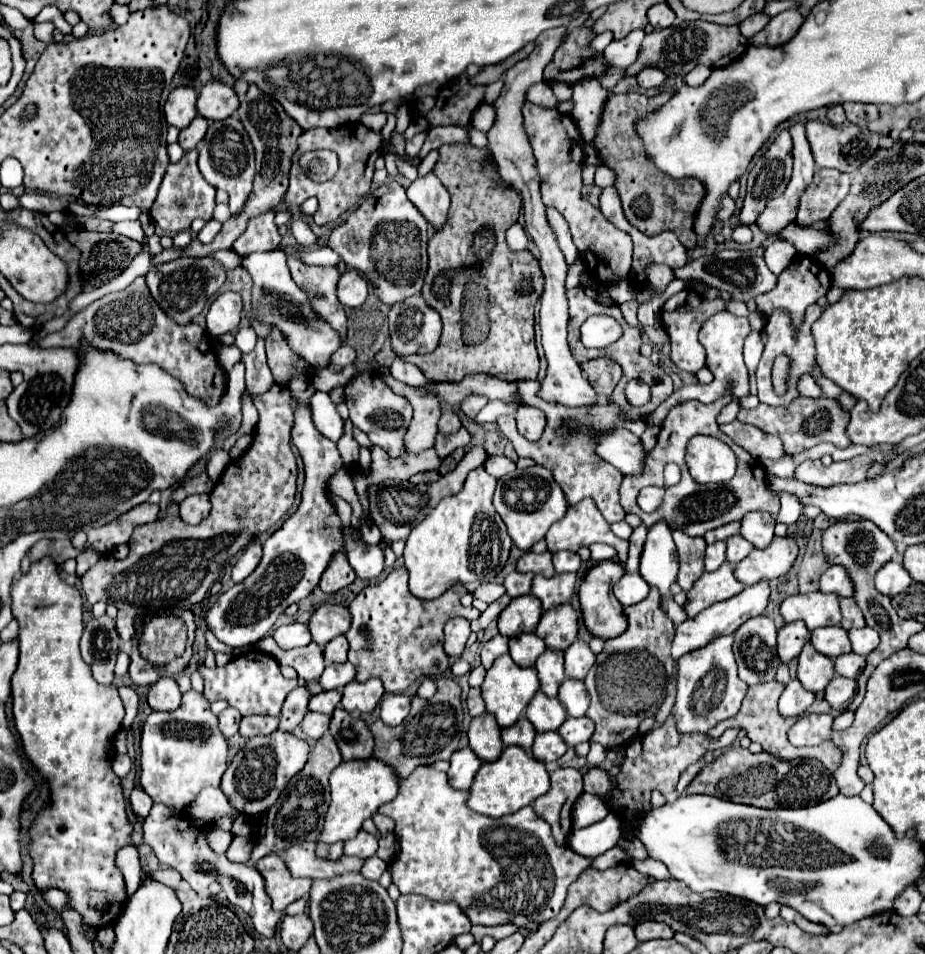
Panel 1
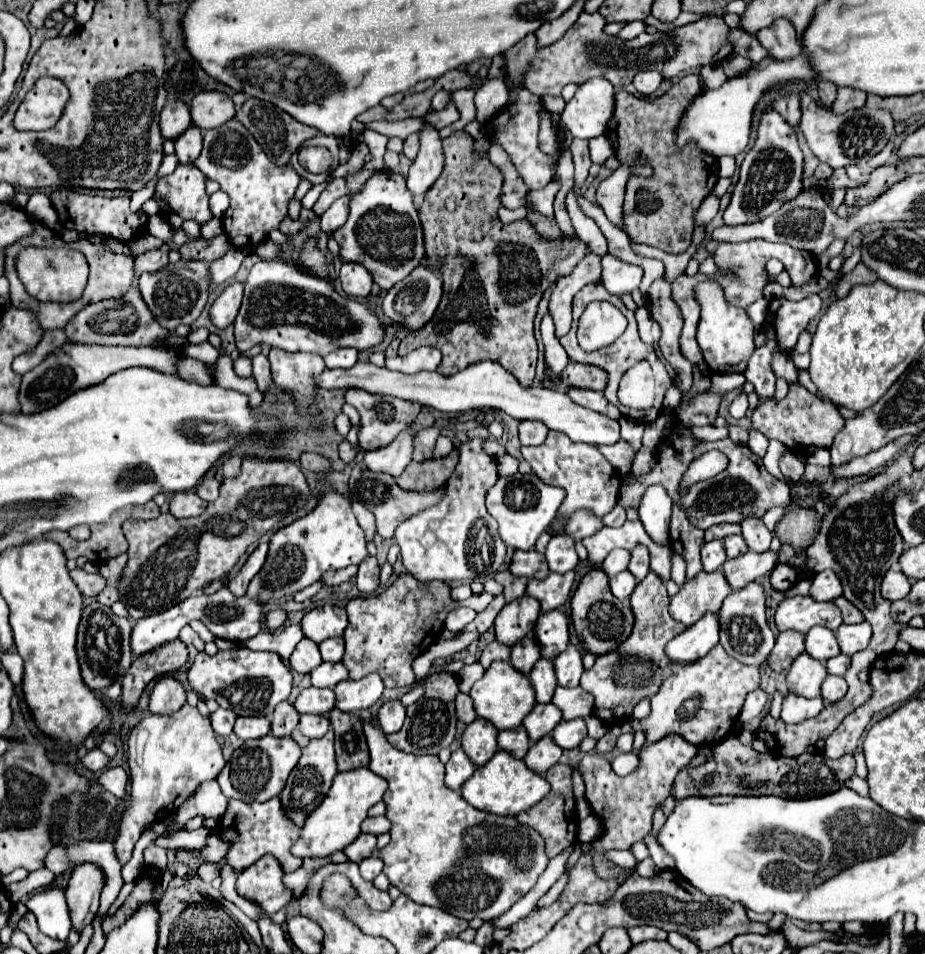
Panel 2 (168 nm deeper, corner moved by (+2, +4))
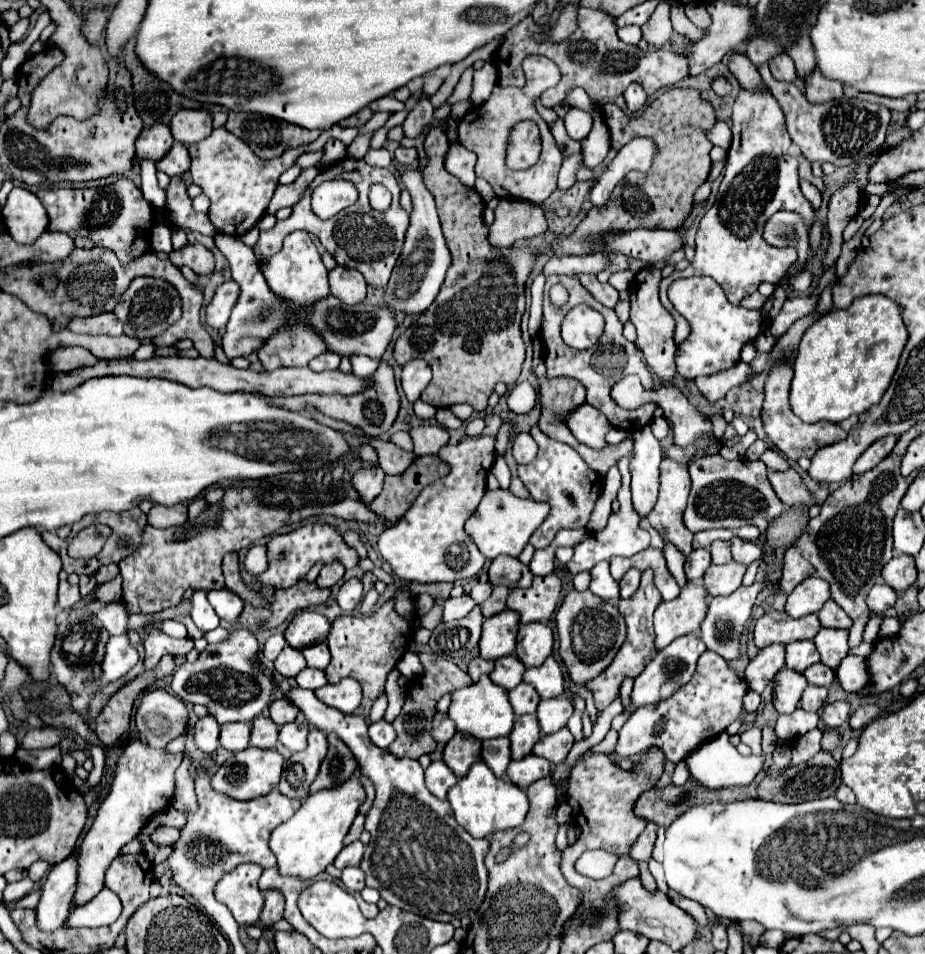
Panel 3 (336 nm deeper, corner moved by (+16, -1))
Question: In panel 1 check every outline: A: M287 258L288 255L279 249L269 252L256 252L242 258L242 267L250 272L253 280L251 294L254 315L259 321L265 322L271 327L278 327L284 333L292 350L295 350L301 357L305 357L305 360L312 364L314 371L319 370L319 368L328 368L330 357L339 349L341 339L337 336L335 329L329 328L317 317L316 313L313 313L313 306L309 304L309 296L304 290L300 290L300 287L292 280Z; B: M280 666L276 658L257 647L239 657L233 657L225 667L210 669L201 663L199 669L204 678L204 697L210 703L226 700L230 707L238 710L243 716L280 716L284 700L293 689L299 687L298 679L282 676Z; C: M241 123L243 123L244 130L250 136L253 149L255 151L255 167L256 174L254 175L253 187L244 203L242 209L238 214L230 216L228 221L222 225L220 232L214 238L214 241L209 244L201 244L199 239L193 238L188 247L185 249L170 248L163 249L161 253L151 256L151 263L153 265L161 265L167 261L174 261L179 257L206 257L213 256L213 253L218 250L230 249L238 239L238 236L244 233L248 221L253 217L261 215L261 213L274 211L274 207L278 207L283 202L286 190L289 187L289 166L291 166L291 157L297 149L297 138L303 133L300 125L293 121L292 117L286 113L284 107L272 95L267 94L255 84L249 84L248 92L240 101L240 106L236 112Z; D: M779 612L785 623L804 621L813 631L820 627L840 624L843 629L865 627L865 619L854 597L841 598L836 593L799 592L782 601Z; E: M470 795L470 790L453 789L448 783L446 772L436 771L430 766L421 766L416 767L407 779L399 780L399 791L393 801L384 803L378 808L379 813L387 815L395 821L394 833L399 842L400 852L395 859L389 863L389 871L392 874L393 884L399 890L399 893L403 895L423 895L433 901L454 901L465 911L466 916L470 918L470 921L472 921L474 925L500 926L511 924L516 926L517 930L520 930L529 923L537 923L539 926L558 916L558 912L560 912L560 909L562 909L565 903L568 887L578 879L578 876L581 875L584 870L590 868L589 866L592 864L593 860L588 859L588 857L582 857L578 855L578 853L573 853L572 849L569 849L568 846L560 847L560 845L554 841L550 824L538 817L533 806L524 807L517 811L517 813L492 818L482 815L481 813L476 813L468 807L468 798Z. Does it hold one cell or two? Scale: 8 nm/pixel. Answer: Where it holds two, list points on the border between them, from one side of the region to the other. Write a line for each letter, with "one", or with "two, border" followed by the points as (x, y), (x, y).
A: one
B: one
C: one
D: two, border (841, 598), (839, 601), (840, 623)
E: one

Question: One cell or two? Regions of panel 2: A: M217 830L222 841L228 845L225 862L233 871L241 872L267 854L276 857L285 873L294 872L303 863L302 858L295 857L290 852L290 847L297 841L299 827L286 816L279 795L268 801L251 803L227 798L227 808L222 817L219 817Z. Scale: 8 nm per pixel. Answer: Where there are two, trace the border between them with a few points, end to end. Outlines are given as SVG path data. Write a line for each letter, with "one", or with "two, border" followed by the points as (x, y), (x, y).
A: one

